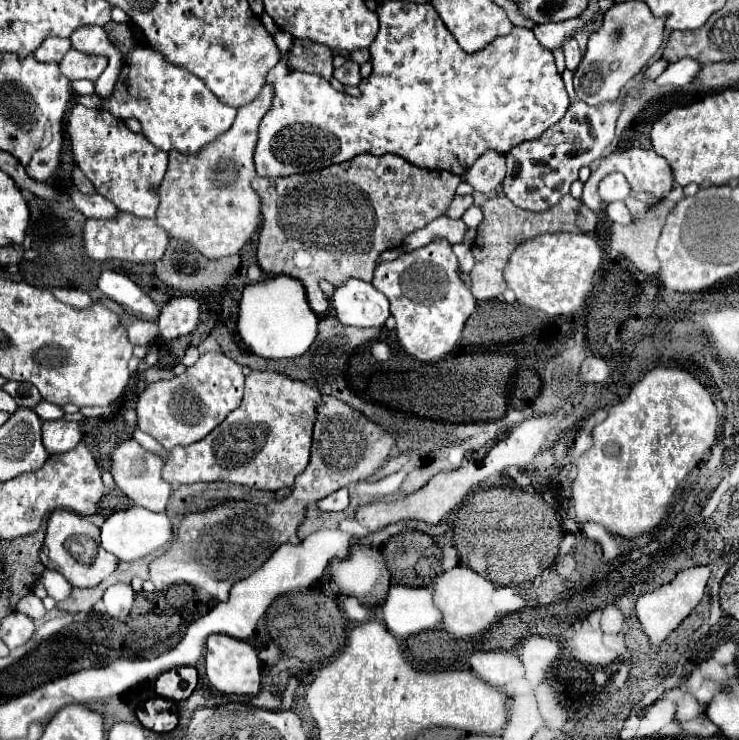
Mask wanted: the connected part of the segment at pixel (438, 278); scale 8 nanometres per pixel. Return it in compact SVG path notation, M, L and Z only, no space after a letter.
M433 241L433 245L403 253L395 261L381 261L375 267L373 287L389 299L401 347L419 361L443 359L459 343L463 325L477 307L477 299L463 281L459 261L447 241Z

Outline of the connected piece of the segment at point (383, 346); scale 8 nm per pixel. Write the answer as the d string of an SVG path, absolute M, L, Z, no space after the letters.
M377 341L377 343L371 345L371 355L373 355L377 361L387 361L387 359L391 357L391 349L389 349L387 343Z

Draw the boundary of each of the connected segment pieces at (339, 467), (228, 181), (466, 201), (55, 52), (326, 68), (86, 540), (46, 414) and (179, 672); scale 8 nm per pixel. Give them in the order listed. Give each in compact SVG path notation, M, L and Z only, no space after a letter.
M323 395L313 425L311 459L307 469L295 479L291 495L283 501L271 501L265 507L247 501L229 501L215 509L185 515L173 545L151 563L149 579L159 591L175 583L187 583L195 589L205 589L217 601L227 601L231 585L257 569L257 557L261 565L279 545L299 543L297 527L309 503L317 503L341 487L369 479L385 465L393 447L395 437L379 423L373 423L345 401Z
M263 85L255 101L237 109L231 129L207 143L199 153L189 155L175 149L169 151L167 173L157 187L157 225L165 229L171 239L189 243L207 259L239 255L259 229L261 199L251 187L251 181L255 179L253 149L257 143L259 123L269 111L271 99L271 85Z
M455 195L453 203L449 205L449 209L447 209L445 215L449 215L449 217L461 217L471 205L473 205L473 195Z
M49 37L49 39L45 39L45 41L35 49L33 55L35 55L37 61L55 61L55 63L59 63L69 49L71 49L71 41L69 41L69 39Z
M295 41L291 53L289 53L289 67L305 71L305 73L315 73L323 79L333 77L333 53L325 49L323 45L313 45L311 49L305 47L305 41Z
M55 511L47 521L47 535L41 549L41 563L47 569L61 573L73 587L95 587L107 579L119 565L119 559L101 549L99 527L87 517L73 515L69 511Z
M39 401L35 409L37 409L37 415L39 415L43 421L45 421L45 419L59 419L59 417L65 415L65 411L63 411L61 407L51 405L51 403L47 403L47 401Z
M177 667L177 669L171 669L157 677L155 693L165 699L183 701L183 699L189 699L195 685L197 685L195 667Z

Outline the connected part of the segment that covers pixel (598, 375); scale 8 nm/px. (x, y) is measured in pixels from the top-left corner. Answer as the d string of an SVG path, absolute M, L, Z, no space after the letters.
M587 357L581 365L581 379L587 383L603 383L607 381L609 371L601 357Z

